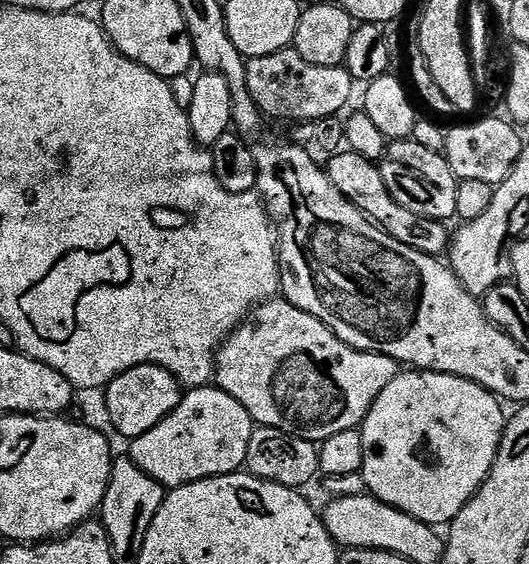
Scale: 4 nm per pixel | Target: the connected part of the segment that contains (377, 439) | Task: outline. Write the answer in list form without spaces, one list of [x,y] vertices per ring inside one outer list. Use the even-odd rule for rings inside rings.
[[[433,370],[397,374],[394,380],[390,380],[390,384],[386,384],[386,388],[382,388],[382,392],[376,397],[372,407],[368,409],[368,415],[364,417],[364,421],[359,427],[364,453],[362,479],[364,478],[365,484],[368,485],[365,486],[367,493],[371,494],[373,498],[382,500],[386,504],[414,516],[414,520],[422,520],[428,526],[447,527],[456,519],[458,512],[462,512],[462,508],[466,508],[466,504],[476,495],[478,488],[486,480],[490,468],[494,468],[494,460],[498,456],[498,448],[506,425],[506,413],[504,414],[504,410],[500,406],[503,406],[501,399],[486,388],[482,388],[477,382],[471,382],[453,374],[436,374]]]

